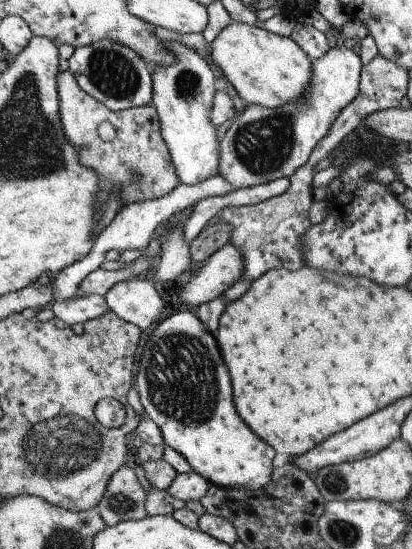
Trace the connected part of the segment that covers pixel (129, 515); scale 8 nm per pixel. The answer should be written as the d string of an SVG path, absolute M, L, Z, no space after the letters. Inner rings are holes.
M123 467L112 476L111 483L97 505L109 527L127 520L143 520L145 511L145 491L137 481L131 467Z

